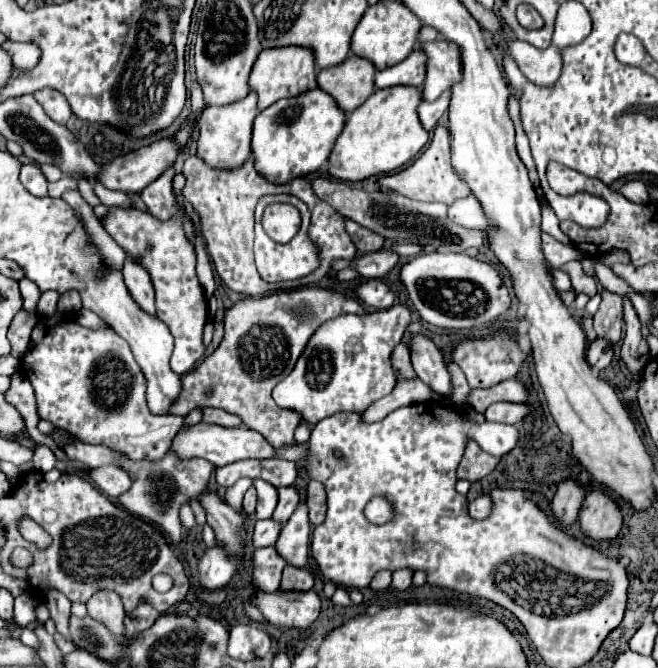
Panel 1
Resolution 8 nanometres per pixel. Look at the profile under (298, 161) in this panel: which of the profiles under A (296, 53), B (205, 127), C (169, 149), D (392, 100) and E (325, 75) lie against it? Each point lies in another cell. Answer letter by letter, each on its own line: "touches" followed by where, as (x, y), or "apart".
A: touches (288, 97)
B: touches (252, 132)
C: apart
D: touches (337, 138)
E: touches (335, 99)

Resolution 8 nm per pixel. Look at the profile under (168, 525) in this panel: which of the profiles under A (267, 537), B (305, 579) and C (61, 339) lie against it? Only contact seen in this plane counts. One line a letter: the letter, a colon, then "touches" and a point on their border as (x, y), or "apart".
A: apart
B: apart
C: touches (142, 459)

